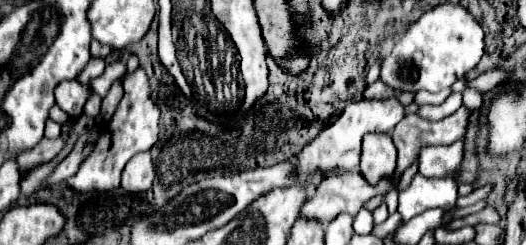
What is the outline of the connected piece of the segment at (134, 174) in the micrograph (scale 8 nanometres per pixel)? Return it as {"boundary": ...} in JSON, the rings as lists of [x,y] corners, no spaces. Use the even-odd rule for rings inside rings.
{"boundary":[[[141,152],[135,154],[123,174],[121,174],[121,188],[125,188],[127,192],[145,192],[151,188],[155,180],[155,164],[149,152]]]}

